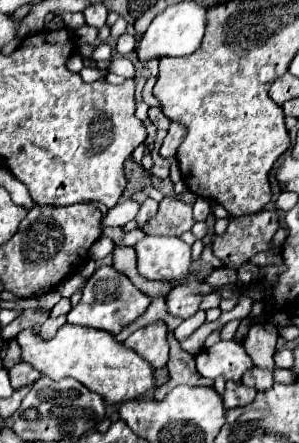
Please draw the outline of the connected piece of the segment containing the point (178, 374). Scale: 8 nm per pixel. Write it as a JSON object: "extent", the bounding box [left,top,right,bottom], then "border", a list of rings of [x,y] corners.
{"extent":[155,333,213,399],"border":[[[169,333],[167,335],[169,341],[169,361],[167,361],[167,369],[169,369],[169,381],[161,387],[157,387],[155,397],[163,399],[171,389],[175,389],[177,385],[209,385],[213,381],[203,379],[197,369],[195,369],[195,357],[187,351],[181,349],[181,345],[175,341],[175,337]]]}

